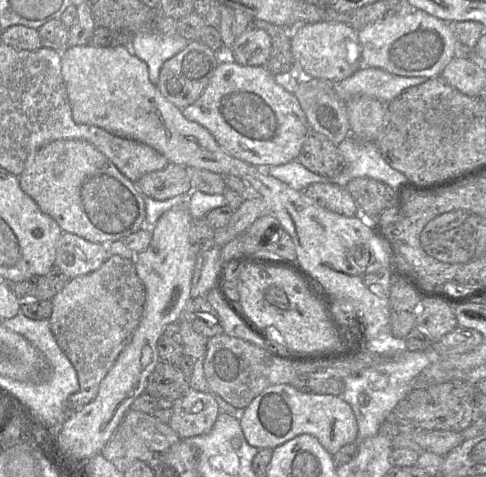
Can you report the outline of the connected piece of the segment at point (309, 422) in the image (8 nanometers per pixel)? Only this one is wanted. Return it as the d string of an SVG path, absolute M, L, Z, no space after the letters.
M290 384L265 388L240 412L239 422L247 443L258 449L274 449L296 436L309 434L334 455L341 447L358 438L355 415L342 396L306 393Z

